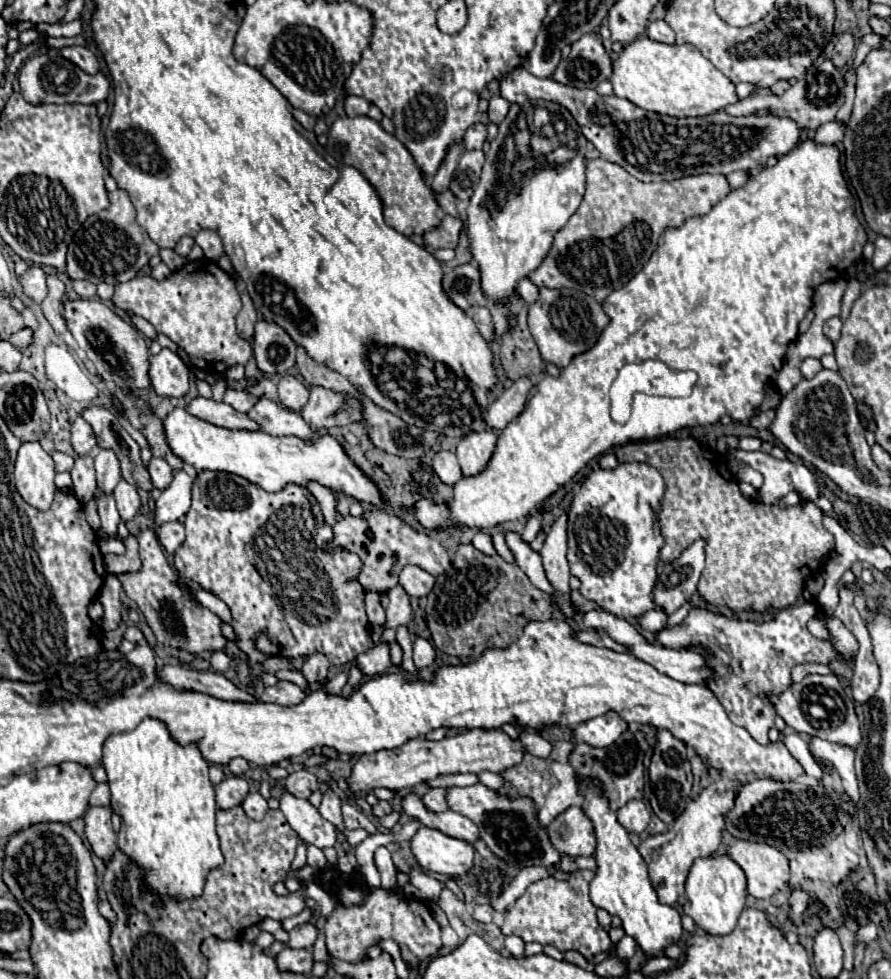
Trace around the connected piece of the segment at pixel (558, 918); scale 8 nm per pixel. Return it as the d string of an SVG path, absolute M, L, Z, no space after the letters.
M590 870L570 872L568 880L556 880L546 876L538 882L532 882L526 892L516 900L516 904L504 914L502 932L516 934L524 942L540 942L542 946L556 946L560 952L578 950L584 958L590 958L598 952L612 948L608 932L598 924L596 906L590 902L588 886L594 878Z

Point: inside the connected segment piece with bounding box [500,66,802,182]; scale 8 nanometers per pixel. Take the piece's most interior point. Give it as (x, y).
(651, 147)

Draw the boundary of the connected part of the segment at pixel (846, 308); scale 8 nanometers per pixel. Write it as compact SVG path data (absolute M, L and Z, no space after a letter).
M856 278L848 280L848 284L846 284L846 290L844 290L844 296L842 296L842 314L840 314L842 322L848 318L848 314L850 314L850 308L852 308L852 302L858 298L858 294L860 294L860 282L858 282Z

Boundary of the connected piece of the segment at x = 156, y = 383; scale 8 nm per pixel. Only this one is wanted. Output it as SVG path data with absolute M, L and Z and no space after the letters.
M162 348L158 356L150 356L150 382L158 396L182 398L190 390L190 370L178 354Z

